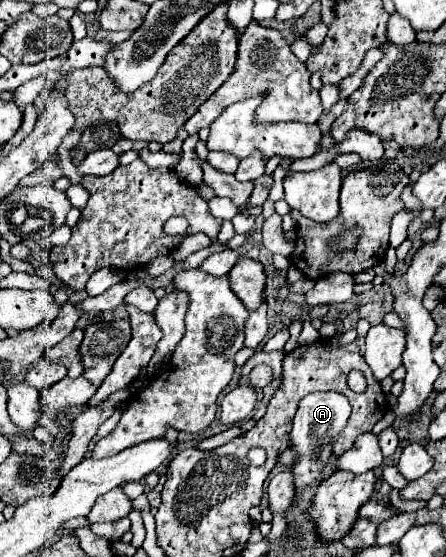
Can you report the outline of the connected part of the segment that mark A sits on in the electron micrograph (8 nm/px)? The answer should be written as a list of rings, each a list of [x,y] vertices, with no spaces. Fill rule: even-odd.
[[[313,392],[301,400],[291,430],[291,450],[297,452],[297,460],[291,468],[297,496],[301,496],[307,490],[309,482],[313,484],[321,482],[323,468],[329,464],[329,458],[333,454],[333,440],[345,428],[349,414],[351,414],[349,400],[337,392]]]

